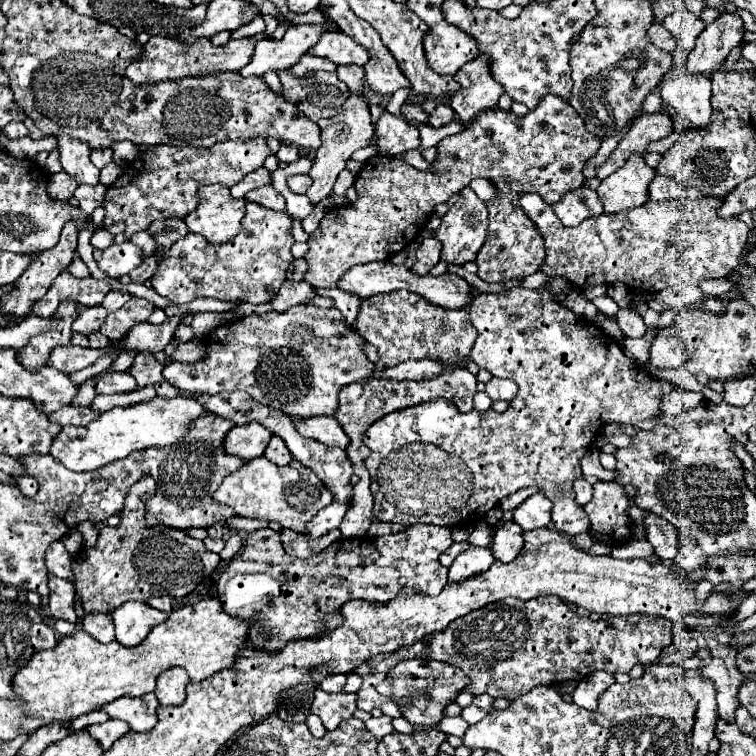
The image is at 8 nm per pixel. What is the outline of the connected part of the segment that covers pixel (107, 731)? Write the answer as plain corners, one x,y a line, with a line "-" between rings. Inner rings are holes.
109,719
105,723
97,723
97,725
89,725
85,727
89,735
93,735
101,747
107,751
113,747
113,743
123,737
127,731
131,731
131,727
125,723
125,721
119,721
119,719

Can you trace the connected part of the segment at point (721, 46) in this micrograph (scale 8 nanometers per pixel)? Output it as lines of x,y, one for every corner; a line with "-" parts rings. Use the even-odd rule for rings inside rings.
723,13
715,23
707,25
697,37
697,43
687,59
691,75
717,71
727,59
729,51
743,41
743,21
735,13

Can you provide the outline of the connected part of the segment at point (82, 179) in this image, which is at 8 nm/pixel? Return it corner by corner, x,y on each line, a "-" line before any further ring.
59,135
59,161
63,165
63,171
69,173
77,183
89,183
99,185
99,169
93,167
89,155
91,149
75,139
69,139
67,135

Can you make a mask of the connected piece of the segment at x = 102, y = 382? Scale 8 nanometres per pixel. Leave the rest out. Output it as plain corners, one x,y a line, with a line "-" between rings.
103,371
101,375
95,375
91,379
97,379
97,391
99,393
127,393
137,389
135,379
127,371

